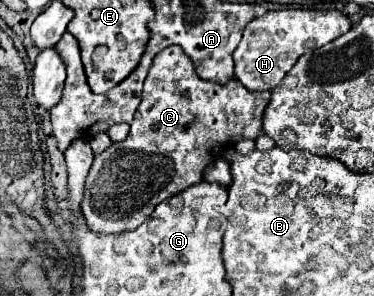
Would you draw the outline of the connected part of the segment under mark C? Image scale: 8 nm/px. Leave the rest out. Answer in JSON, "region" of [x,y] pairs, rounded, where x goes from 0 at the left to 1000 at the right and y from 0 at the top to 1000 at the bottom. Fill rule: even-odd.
{"region":[[[452,155],[430,169],[409,196],[404,236],[388,264],[377,351],[350,412],[345,459],[329,480],[302,480],[249,541],[227,622],[227,669],[217,689],[238,770],[254,784],[313,791],[377,764],[409,723],[425,682],[537,615],[548,568],[570,554],[570,541],[596,534],[596,520],[623,500],[623,486],[650,466],[682,473],[693,459],[698,392],[719,324],[725,311],[666,311],[634,264],[618,264],[607,284],[537,270],[489,162]]]}

